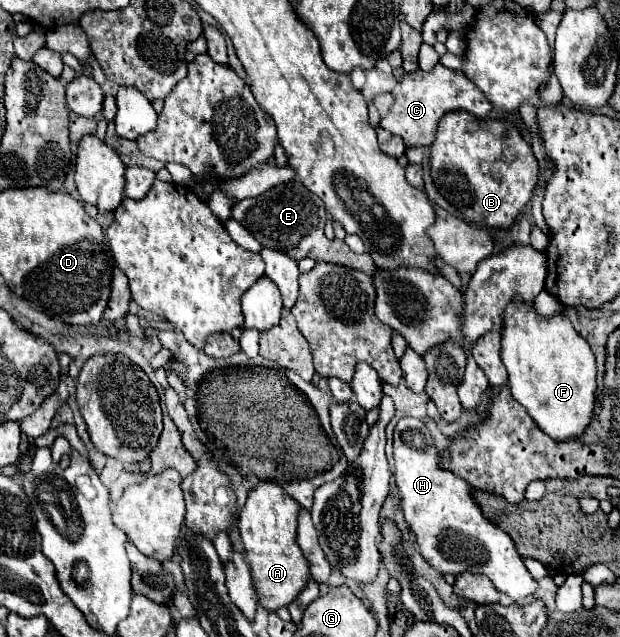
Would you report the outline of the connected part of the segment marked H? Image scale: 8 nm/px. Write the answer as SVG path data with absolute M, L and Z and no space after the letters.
M402 418L394 430L396 486L402 494L404 520L416 536L418 552L440 574L484 574L492 584L520 602L534 594L536 582L522 564L512 538L482 514L472 496L472 486L450 470L442 468L442 456L426 424L418 418Z

